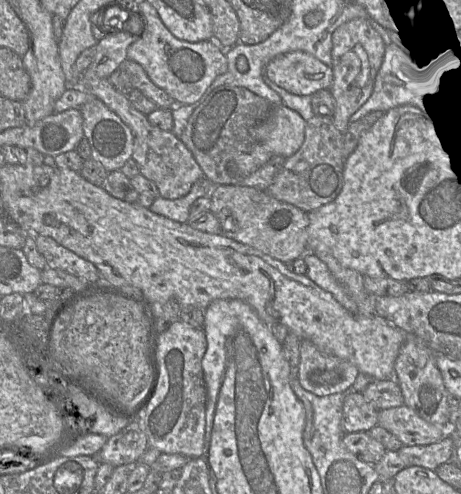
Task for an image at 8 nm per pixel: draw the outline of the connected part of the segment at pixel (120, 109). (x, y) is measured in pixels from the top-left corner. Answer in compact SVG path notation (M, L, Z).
M102 79L95 86L85 90L100 99L130 127L134 137L132 158L138 164L140 174L156 184L160 197L180 199L190 192L195 182L204 177L201 167L185 144L171 131L151 125L147 116L135 109L128 97L118 92L108 79Z

